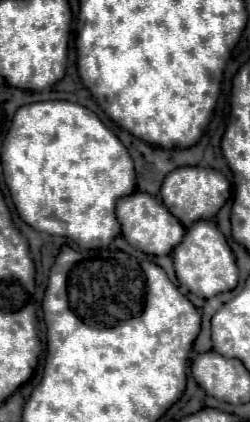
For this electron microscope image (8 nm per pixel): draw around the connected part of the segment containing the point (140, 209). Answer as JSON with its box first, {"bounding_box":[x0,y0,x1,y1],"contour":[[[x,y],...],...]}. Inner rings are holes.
{"bounding_box":[116,192,184,256],"contour":[[[134,192],[122,198],[116,206],[116,216],[118,216],[118,222],[122,224],[122,236],[128,240],[130,246],[134,246],[144,254],[168,256],[182,242],[184,226],[178,222],[178,218],[174,218],[166,210],[164,204],[160,204],[154,196],[146,192]]]}

